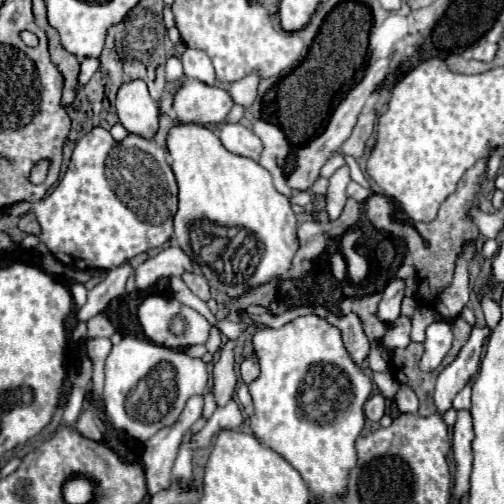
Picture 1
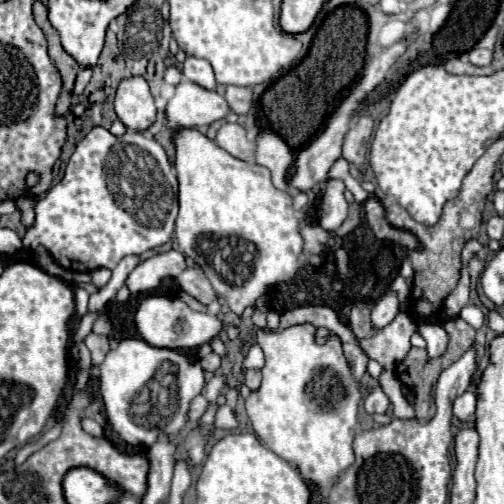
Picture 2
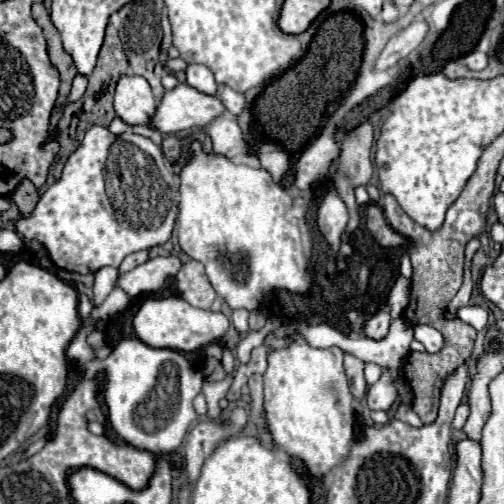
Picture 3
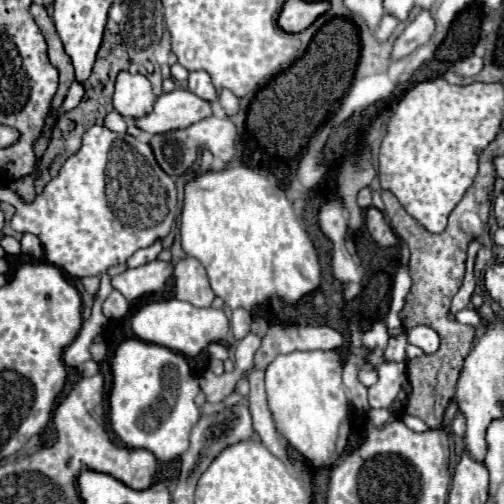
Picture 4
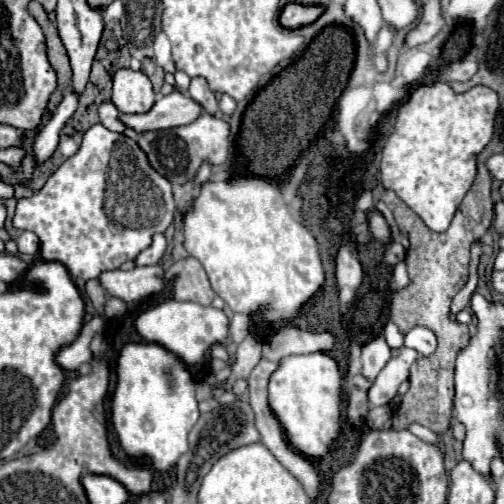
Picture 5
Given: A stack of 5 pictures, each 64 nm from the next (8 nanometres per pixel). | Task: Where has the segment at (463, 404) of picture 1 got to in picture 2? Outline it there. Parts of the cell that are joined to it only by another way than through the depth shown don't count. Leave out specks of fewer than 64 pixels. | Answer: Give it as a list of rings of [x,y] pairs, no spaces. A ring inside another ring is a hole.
[[[466,390],[464,394],[460,394],[456,400],[454,400],[454,416],[464,422],[468,418],[472,418],[474,414],[474,406],[476,406],[476,396],[472,390]]]

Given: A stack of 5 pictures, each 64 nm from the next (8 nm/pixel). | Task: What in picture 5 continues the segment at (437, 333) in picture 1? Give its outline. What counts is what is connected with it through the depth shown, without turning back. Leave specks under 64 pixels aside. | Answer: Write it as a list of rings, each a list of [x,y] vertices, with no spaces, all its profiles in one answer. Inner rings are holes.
[[[414,326],[406,336],[404,336],[404,346],[418,350],[420,356],[430,356],[436,350],[436,336],[430,328],[424,326]]]

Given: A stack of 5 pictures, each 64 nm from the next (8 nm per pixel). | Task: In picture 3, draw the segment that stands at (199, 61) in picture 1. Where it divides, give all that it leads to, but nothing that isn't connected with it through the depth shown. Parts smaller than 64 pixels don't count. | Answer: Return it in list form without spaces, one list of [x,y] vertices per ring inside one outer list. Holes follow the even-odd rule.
[[[188,64],[186,82],[206,94],[216,94],[216,90],[218,90],[214,76],[212,76],[212,70],[204,68],[204,64]]]

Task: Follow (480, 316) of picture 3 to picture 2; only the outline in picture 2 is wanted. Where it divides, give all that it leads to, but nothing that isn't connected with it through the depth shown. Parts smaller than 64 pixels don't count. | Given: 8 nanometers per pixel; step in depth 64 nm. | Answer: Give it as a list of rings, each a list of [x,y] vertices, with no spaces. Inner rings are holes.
[[[464,306],[462,312],[460,312],[460,318],[464,318],[468,324],[472,324],[472,326],[478,330],[484,314],[482,314],[482,310],[476,308],[476,306]]]

